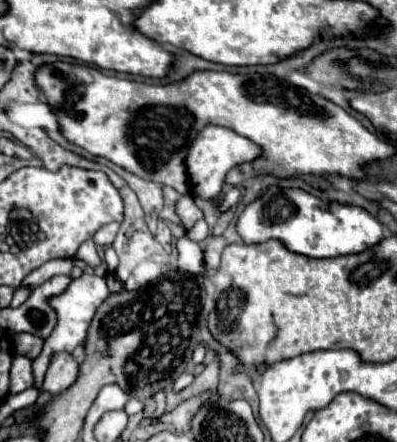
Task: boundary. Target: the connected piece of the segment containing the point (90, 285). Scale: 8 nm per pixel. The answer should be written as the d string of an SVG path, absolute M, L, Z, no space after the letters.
M82 274L80 278L72 280L68 290L56 298L50 300L52 308L56 310L58 314L58 324L54 328L54 332L46 338L44 342L44 350L42 354L32 362L32 368L34 368L34 376L36 376L36 388L42 386L42 376L46 374L46 368L48 368L48 362L50 362L50 356L52 352L72 352L76 346L80 346L86 338L86 330L98 310L98 306L110 296L108 292L108 286L106 286L106 280L104 278L98 278L96 274Z

